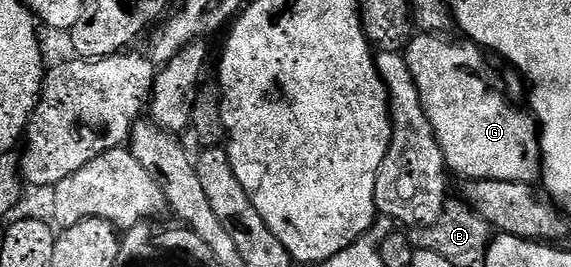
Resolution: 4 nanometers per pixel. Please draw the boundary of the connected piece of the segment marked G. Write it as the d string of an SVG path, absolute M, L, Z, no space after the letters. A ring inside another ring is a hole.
M419 32L411 36L410 44L404 50L404 56L408 63L408 71L412 71L412 79L420 91L420 99L424 111L428 115L428 123L432 123L432 131L440 143L440 151L446 160L446 168L466 181L479 181L480 179L492 179L493 181L524 181L534 183L539 180L542 168L542 147L540 144L540 126L533 116L525 108L513 109L506 100L507 94L500 88L499 82L494 81L490 74L490 65L486 62L487 54L479 46L473 43L458 41L446 41L445 36L433 33ZM462 64L466 69L474 73L474 81L486 88L483 95L480 90L474 89L470 93L470 101L474 106L462 113Z

